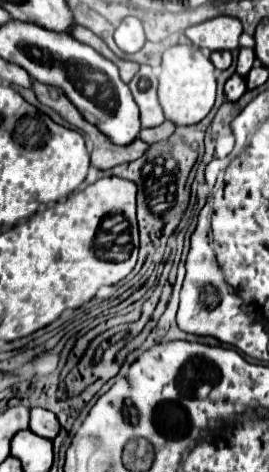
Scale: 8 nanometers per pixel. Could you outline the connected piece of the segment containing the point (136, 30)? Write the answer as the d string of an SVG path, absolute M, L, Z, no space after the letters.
M126 17L114 33L116 45L124 51L124 53L136 53L144 47L146 37L144 37L144 29L142 23L136 17Z

